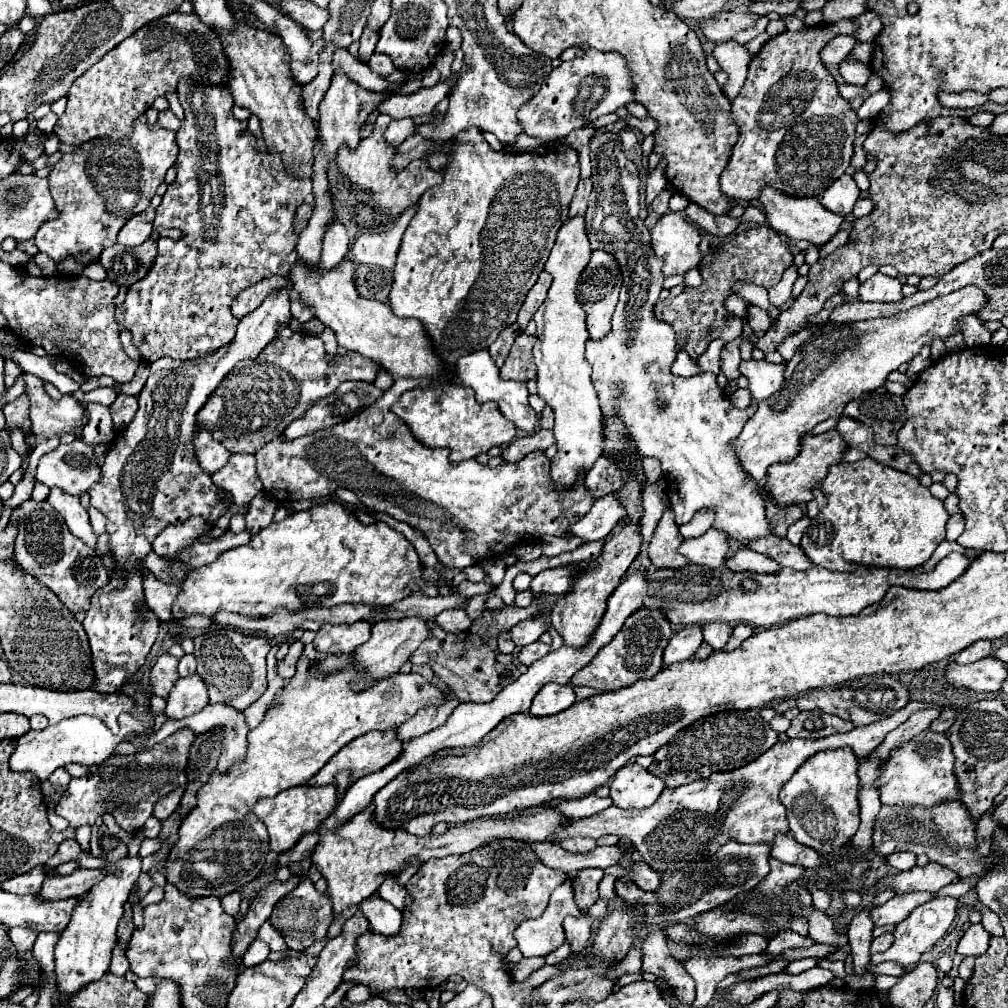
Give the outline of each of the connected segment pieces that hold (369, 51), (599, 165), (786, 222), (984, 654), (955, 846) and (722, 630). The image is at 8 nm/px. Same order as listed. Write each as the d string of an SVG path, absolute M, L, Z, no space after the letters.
M364 28L364 34L362 34L362 38L360 38L360 50L358 50L360 62L368 62L368 60L370 60L370 56L374 54L376 42L378 42L378 34L376 34L374 30Z
M596 134L590 142L590 152L590 180L594 188L584 216L586 234L594 250L616 254L624 276L610 334L602 340L586 342L586 360L592 366L592 384L600 408L608 416L620 414L640 454L654 456L662 462L662 472L670 482L668 498L678 526L692 518L692 508L710 508L715 516L712 528L722 530L730 540L748 544L756 538L770 536L774 534L774 526L766 518L766 502L758 492L758 484L740 466L738 454L730 446L756 412L756 402L748 410L734 408L720 394L716 376L710 372L692 378L678 378L670 372L678 352L676 334L652 314L664 274L660 258L652 254L650 232L638 218L638 168L624 156L618 134Z
M764 188L760 202L766 208L768 224L778 234L794 238L794 240L808 240L814 246L824 246L826 242L830 242L836 236L836 232L840 230L840 224L844 222L844 216L838 216L838 214L824 210L816 198L790 198L786 194L780 194L778 190Z
M980 640L980 642L964 648L960 654L956 654L956 662L958 664L972 664L982 658L988 658L990 652L992 652L992 644L988 640Z
M938 802L932 808L922 806L884 806L880 808L880 814L876 816L874 824L874 850L880 856L890 856L900 850L910 850L914 854L926 854L932 862L938 862L942 866L950 866L960 874L960 878L968 876L982 876L988 866L992 866L994 858L984 858L982 862L976 862L976 824L972 822L970 814L964 810L964 806L954 802Z
M708 622L702 626L702 632L704 632L704 640L714 650L722 650L724 644L728 642L730 634L732 634L732 626L724 624L724 622Z

